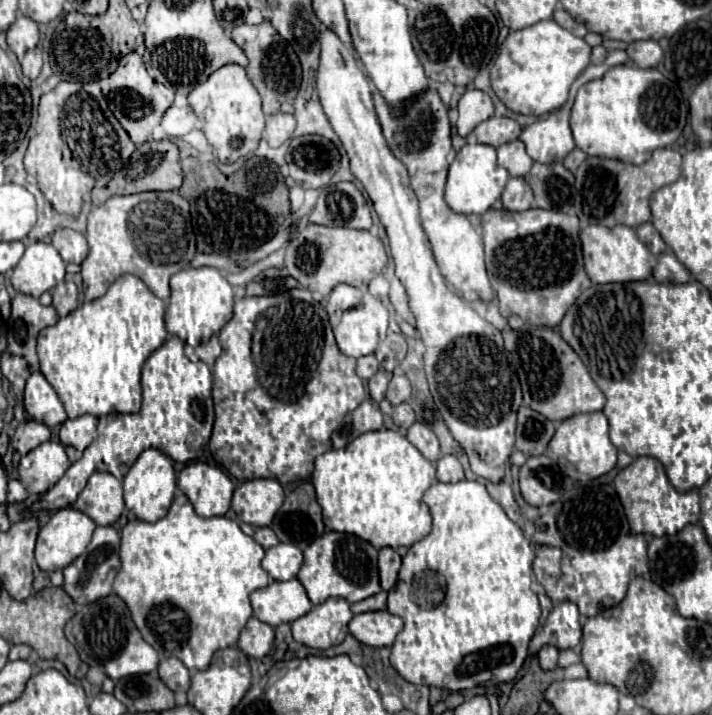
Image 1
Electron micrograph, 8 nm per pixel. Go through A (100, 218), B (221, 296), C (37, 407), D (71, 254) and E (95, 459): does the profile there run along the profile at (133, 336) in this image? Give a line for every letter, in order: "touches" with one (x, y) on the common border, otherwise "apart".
A: touches (133, 276)
B: touches (163, 317)
C: touches (55, 392)
D: apart
E: touches (140, 385)

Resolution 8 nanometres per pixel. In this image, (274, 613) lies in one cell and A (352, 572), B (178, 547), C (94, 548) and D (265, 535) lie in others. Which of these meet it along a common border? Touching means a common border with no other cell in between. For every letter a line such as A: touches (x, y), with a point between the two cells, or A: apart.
A: touches (305, 590)
B: touches (252, 592)
C: apart
D: apart

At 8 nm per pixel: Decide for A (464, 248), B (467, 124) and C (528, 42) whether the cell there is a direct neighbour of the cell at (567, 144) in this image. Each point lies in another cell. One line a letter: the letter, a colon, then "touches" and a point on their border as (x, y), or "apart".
A: apart
B: apart
C: touches (552, 110)

